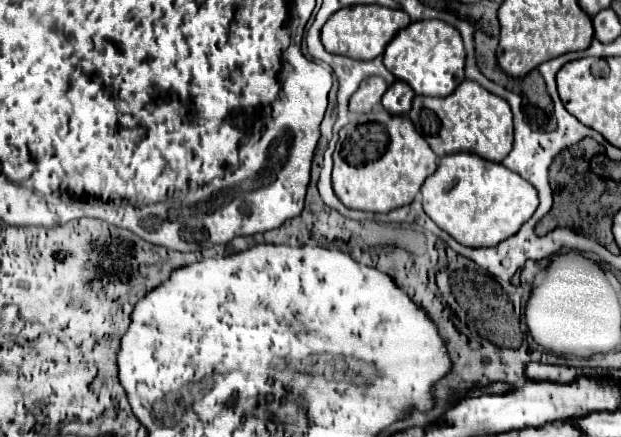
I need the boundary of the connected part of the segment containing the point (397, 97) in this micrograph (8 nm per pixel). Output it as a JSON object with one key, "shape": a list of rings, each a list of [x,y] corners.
{"shape":[[[395,80],[395,82],[387,88],[381,104],[383,104],[383,108],[385,108],[387,112],[407,114],[409,108],[411,108],[413,96],[415,96],[415,92],[413,92],[413,88],[411,88],[409,84],[405,84],[405,82],[401,82],[401,80]]]}

